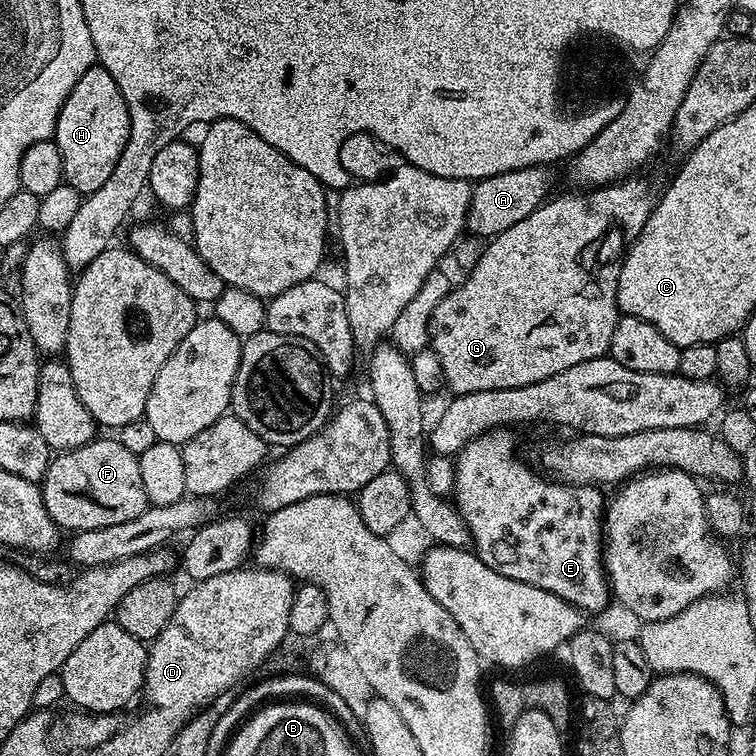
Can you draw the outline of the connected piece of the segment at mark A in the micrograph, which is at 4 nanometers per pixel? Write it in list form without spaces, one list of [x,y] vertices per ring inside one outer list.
[[[548,166],[523,168],[475,181],[468,207],[467,231],[473,236],[491,238],[502,234],[502,230],[510,230],[510,226],[522,222],[522,218],[534,214],[534,210],[549,199],[552,171]]]

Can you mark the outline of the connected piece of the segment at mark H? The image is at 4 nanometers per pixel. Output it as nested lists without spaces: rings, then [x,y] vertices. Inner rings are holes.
[[[93,66],[82,74],[70,92],[56,123],[55,142],[62,154],[64,184],[79,194],[98,190],[110,178],[130,134],[130,114],[118,82],[105,68]]]

